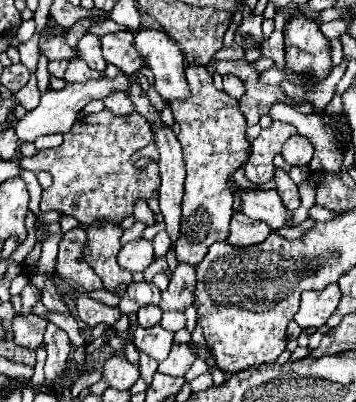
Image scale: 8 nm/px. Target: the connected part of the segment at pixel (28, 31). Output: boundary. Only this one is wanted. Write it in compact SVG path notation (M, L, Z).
M33 19L23 20L16 33L16 38L20 43L27 42L33 36L35 28L36 25Z

